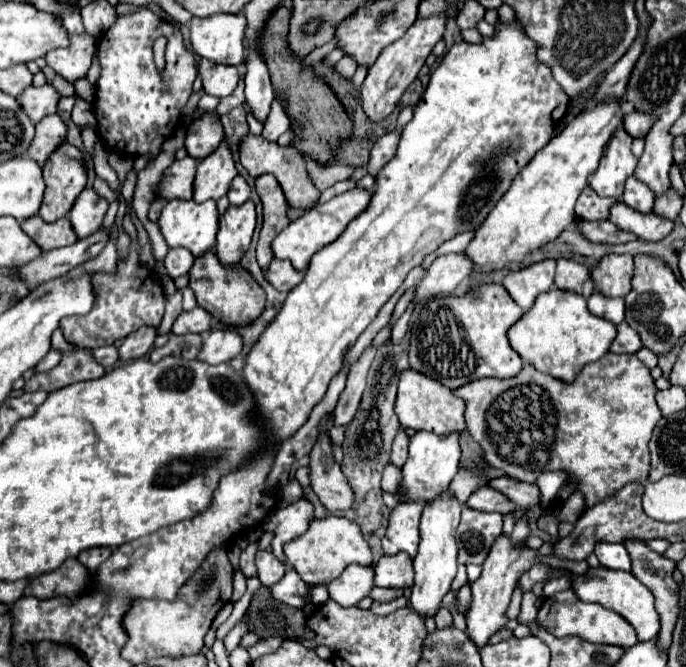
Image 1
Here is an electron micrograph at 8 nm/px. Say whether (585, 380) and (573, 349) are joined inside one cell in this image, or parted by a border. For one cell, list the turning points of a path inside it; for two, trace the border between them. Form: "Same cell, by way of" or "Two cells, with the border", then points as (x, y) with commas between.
Two cells, with the border (524, 362), (530, 362), (541, 372), (557, 377), (559, 380), (573, 381), (576, 373), (585, 364), (600, 360), (610, 351)

